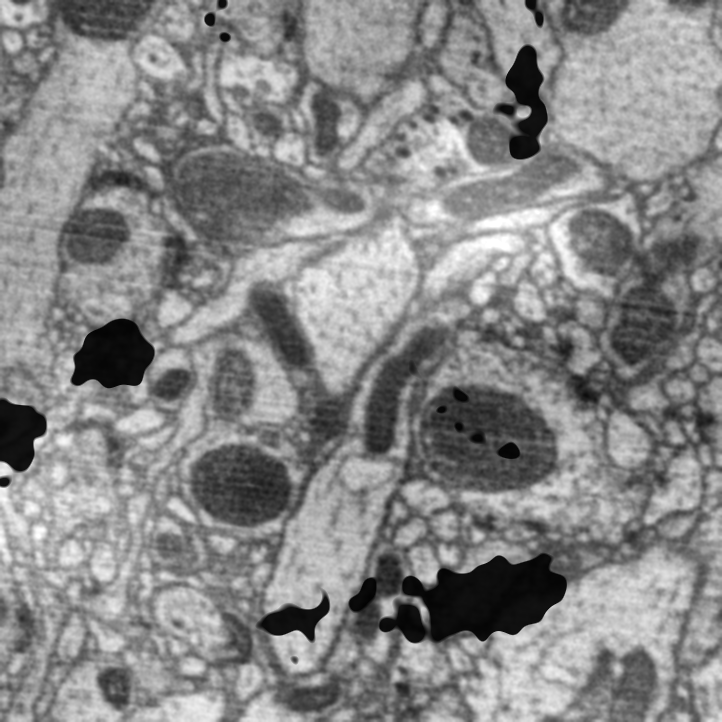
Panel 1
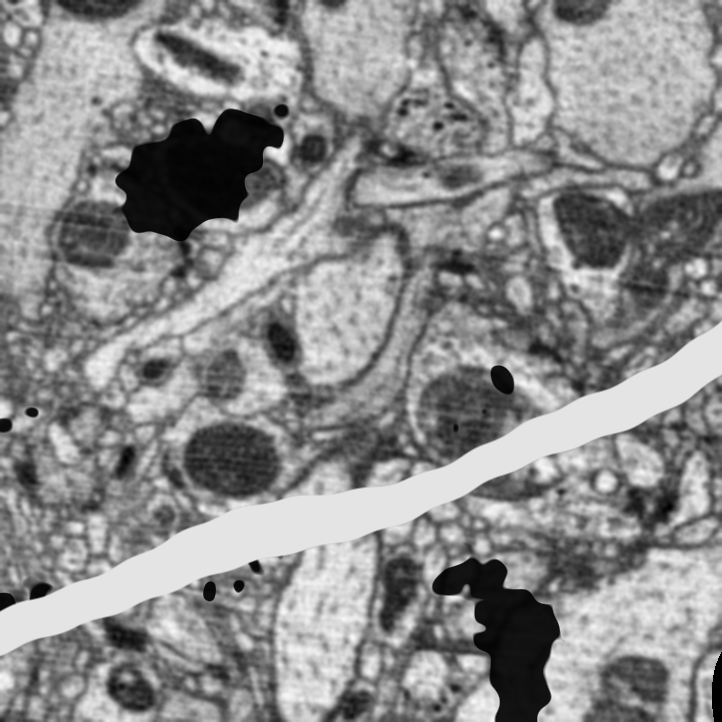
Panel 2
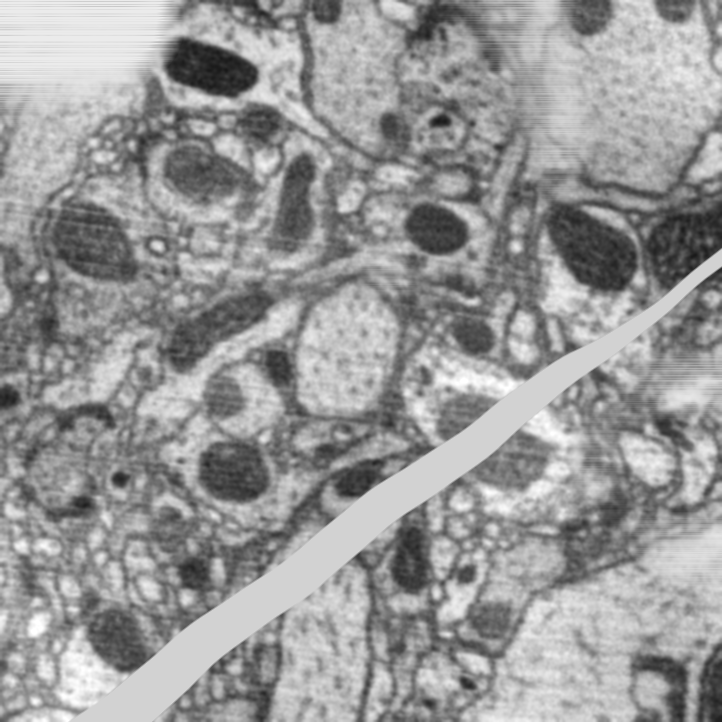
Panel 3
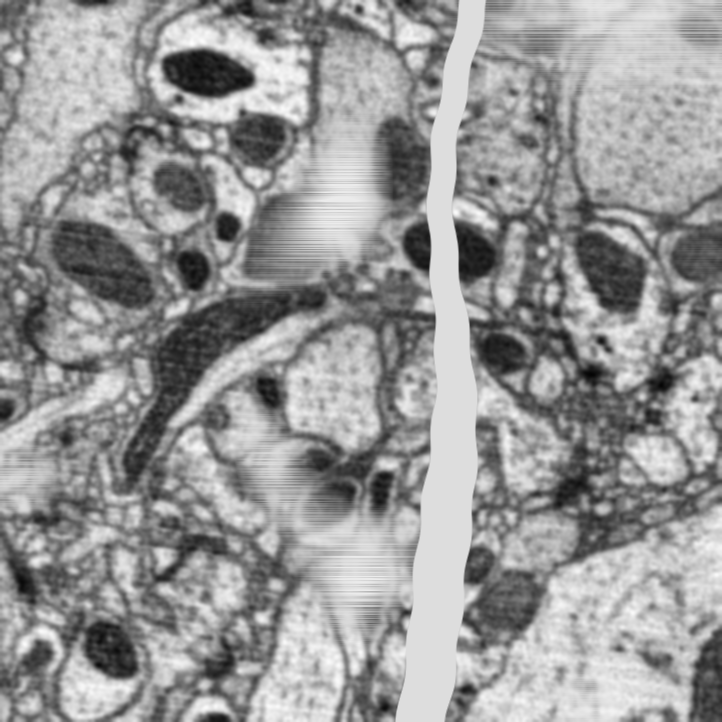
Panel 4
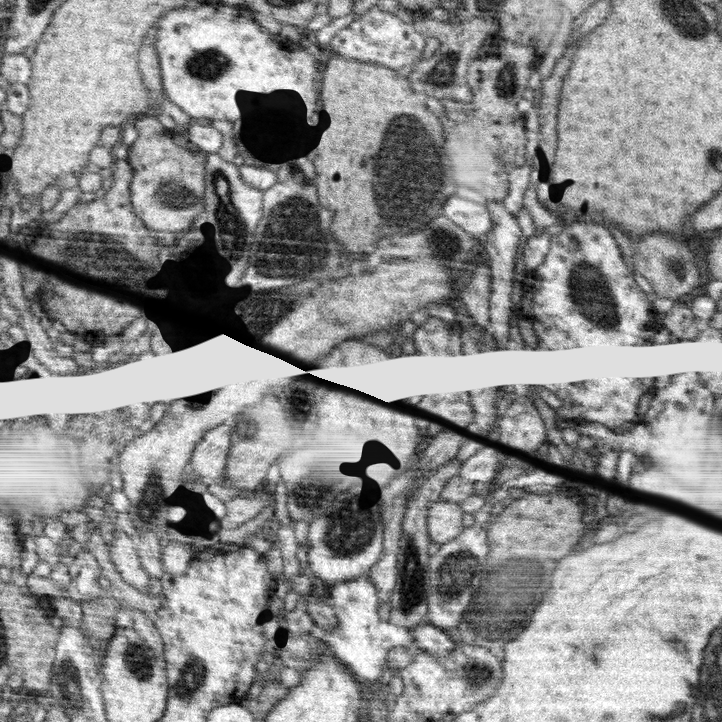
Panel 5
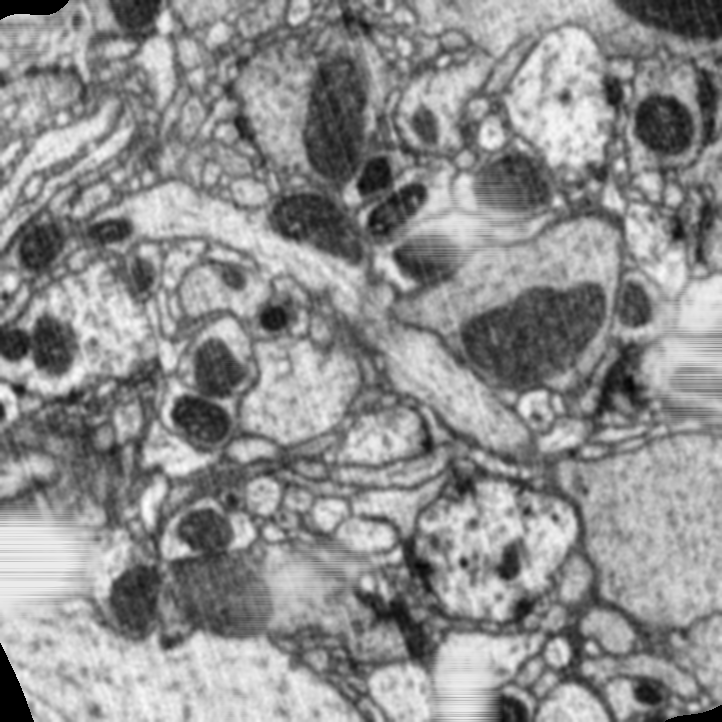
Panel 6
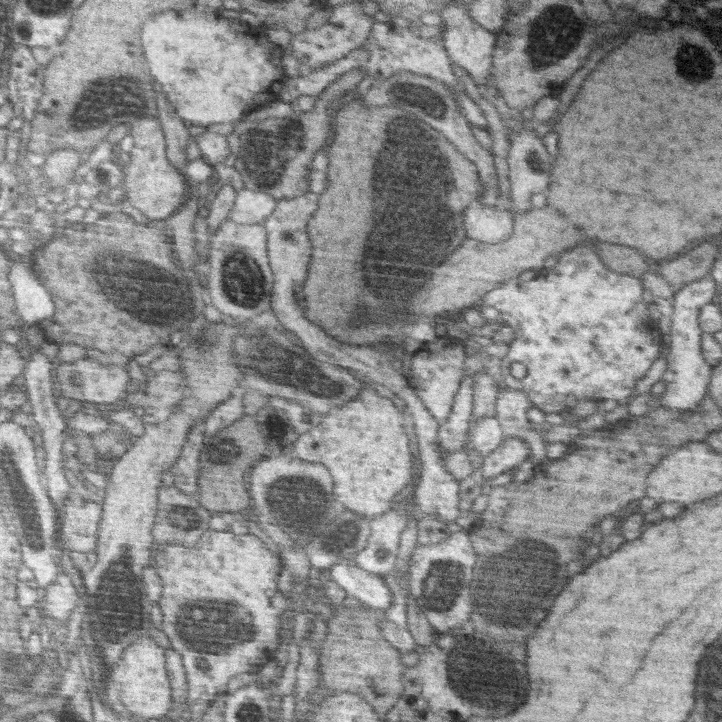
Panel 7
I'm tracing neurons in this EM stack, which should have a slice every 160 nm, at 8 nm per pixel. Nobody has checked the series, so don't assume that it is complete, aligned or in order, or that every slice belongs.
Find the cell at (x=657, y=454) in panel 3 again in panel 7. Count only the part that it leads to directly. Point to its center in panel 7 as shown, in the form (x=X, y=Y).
(x=692, y=473)

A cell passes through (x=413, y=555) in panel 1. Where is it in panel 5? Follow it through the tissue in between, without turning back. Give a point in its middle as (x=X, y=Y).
(x=446, y=520)

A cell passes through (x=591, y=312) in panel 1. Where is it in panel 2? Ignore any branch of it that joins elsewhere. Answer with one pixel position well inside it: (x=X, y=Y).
(x=577, y=322)

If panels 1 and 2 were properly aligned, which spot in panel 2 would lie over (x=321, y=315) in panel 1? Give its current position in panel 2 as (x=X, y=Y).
(x=312, y=294)

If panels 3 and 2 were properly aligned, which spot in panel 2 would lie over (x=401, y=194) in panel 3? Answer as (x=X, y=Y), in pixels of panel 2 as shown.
(x=406, y=190)

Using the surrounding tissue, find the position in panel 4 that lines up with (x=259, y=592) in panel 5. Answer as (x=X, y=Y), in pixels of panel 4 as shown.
(x=245, y=575)

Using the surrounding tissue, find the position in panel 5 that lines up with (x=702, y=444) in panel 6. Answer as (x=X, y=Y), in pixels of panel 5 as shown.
(x=581, y=78)

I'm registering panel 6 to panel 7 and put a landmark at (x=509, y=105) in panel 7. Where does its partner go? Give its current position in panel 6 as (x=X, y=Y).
(x=656, y=382)

